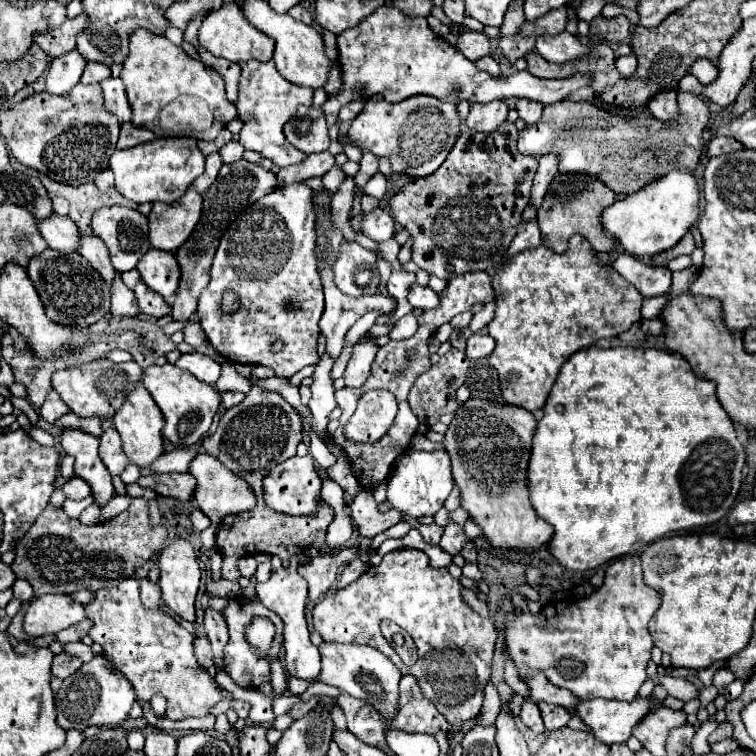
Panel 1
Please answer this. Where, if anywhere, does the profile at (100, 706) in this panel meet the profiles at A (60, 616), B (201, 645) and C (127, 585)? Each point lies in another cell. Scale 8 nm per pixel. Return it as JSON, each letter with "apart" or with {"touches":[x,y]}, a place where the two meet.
{"A":"apart","B":"apart","C":{"touches":[127,679]}}

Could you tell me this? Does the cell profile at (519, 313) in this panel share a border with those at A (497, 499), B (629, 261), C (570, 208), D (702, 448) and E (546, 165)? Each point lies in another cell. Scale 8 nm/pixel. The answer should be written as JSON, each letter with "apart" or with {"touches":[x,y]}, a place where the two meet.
{"A":{"touches":[520,406]},"B":{"touches":[627,281]},"C":{"touches":[567,244]},"D":{"touches":[561,368]},"E":"apart"}

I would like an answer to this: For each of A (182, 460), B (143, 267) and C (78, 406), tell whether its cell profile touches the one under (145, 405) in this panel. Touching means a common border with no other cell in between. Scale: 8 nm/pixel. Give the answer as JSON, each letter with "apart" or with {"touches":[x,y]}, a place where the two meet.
{"A":{"touches":[153,460]},"B":"apart","C":{"touches":[125,398]}}

